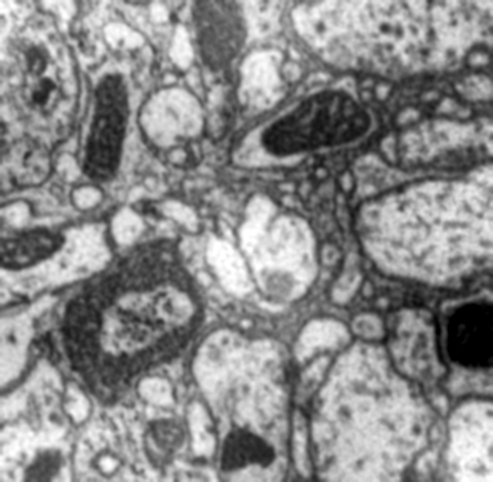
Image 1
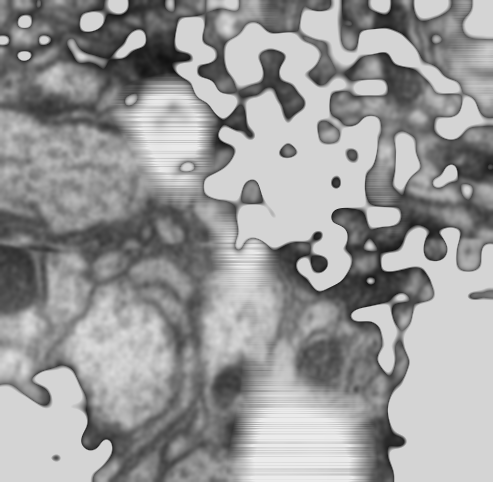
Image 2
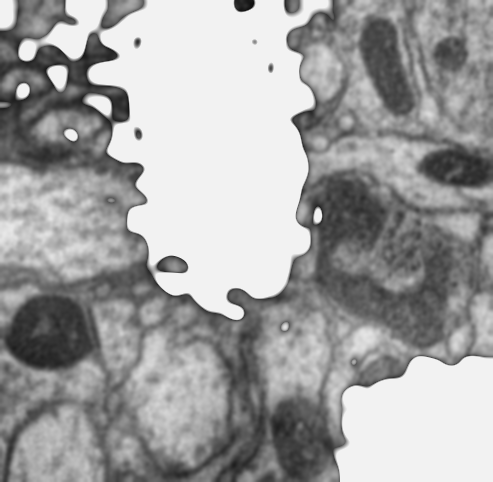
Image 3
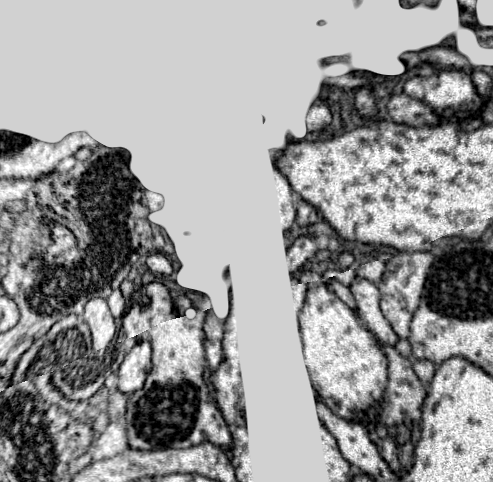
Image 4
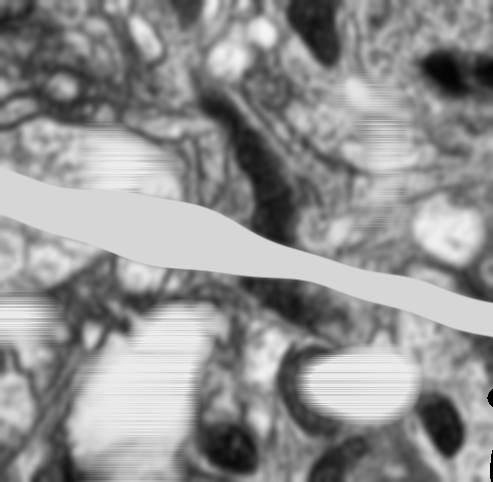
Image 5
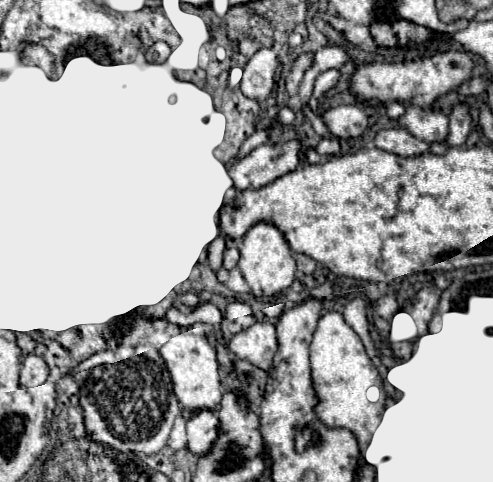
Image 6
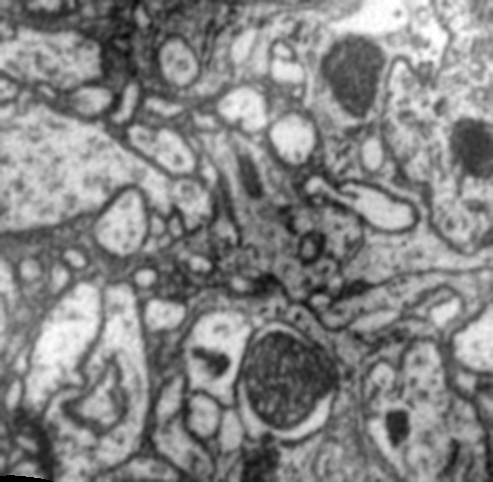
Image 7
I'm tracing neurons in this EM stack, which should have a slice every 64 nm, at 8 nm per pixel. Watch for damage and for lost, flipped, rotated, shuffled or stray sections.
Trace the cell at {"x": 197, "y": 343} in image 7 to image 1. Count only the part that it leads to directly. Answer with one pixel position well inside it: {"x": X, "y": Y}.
{"x": 159, "y": 390}

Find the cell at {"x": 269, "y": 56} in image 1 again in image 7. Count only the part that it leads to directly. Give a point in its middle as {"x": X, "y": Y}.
{"x": 178, "y": 67}

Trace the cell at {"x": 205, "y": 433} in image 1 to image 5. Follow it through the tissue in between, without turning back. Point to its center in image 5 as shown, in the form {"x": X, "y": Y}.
{"x": 257, "y": 416}

